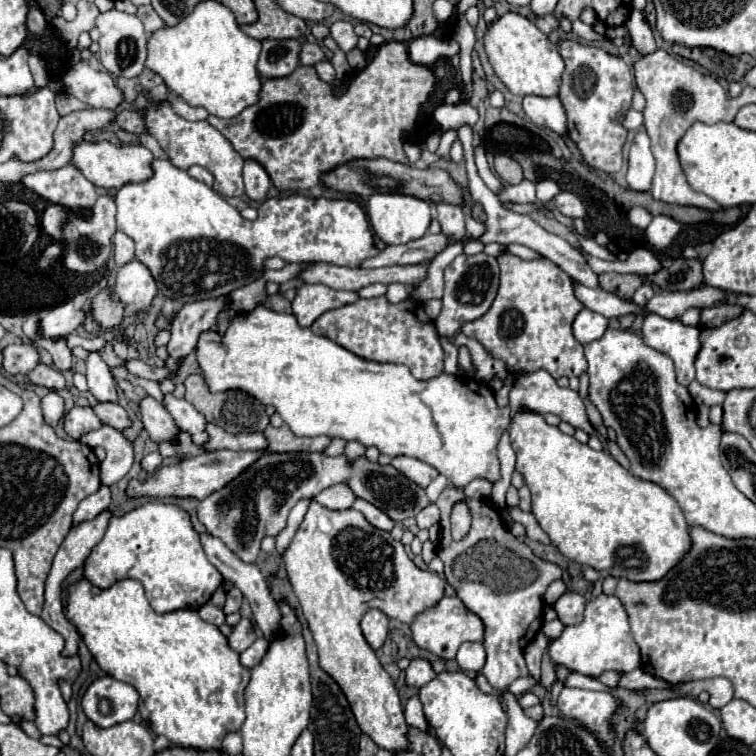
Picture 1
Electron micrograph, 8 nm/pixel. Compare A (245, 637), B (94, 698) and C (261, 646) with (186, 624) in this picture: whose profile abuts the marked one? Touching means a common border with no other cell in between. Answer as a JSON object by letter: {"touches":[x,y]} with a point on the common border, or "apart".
{"A":{"touches":[231,647]},"B":{"touches":[126,683]},"C":{"touches":[241,662]}}

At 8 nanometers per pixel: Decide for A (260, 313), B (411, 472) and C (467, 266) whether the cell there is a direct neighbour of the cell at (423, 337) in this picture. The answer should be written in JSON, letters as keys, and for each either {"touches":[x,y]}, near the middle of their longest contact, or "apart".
{"A":{"touches":[371,360]},"B":"apart","C":{"touches":[437,329]}}

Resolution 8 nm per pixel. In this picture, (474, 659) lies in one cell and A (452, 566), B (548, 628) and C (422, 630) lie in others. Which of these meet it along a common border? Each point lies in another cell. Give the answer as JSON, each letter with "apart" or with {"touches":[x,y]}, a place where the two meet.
{"A":{"touches":[485,655]},"B":"apart","C":{"touches":[463,642]}}

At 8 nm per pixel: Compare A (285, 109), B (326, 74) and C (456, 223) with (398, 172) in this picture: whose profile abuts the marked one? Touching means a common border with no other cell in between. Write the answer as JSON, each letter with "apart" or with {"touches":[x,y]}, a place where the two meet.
{"A":{"touches":[362,158]},"B":"apart","C":{"touches":[448,202]}}

